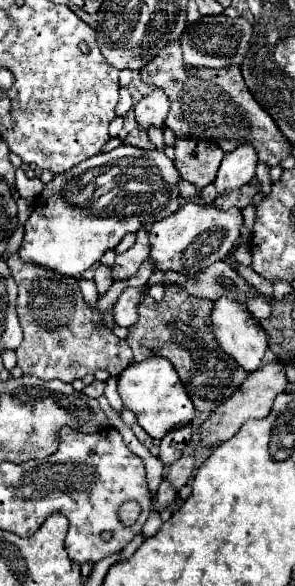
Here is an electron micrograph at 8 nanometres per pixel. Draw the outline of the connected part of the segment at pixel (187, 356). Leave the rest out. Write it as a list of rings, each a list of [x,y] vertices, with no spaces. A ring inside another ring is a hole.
[[[168,286],[162,302],[156,302],[150,294],[144,296],[144,300],[140,302],[140,320],[132,328],[128,328],[126,338],[130,348],[134,350],[136,362],[150,356],[152,346],[156,354],[168,358],[174,364],[196,410],[206,410],[212,402],[222,404],[246,378],[246,372],[224,350],[218,348],[210,330],[210,312],[210,300],[200,300],[188,296],[182,288]],[[204,346],[208,348],[204,350]]]

